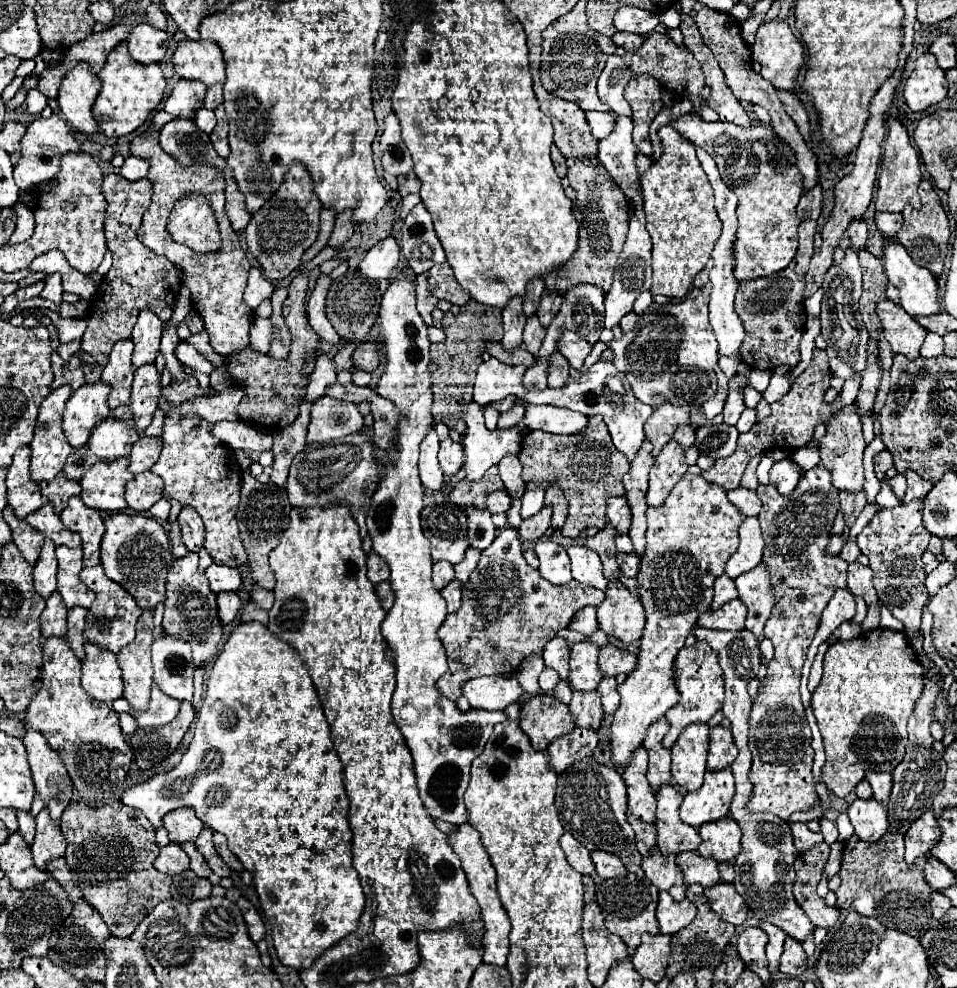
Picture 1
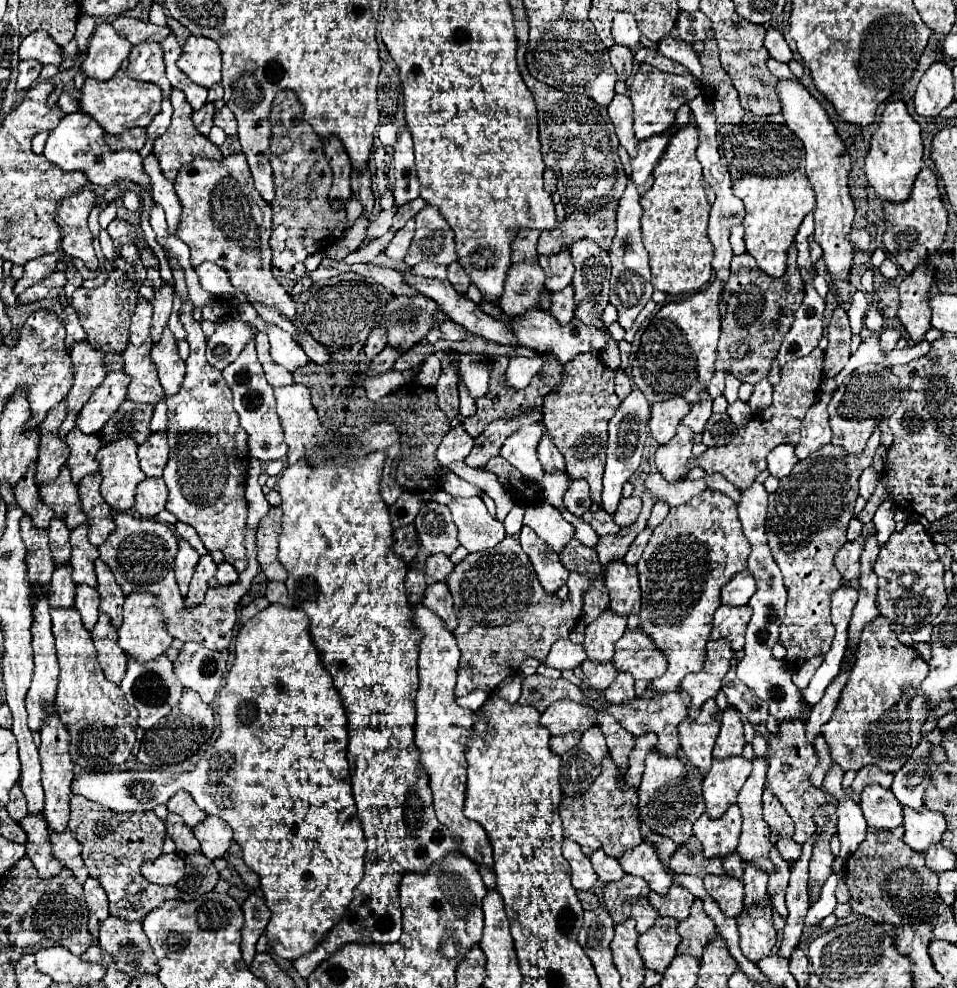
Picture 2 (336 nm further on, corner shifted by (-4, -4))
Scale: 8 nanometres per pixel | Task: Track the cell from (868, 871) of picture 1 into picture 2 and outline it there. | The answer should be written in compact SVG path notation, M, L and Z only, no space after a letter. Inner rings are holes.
M903 827L889 829L889 831L869 829L865 841L859 845L859 849L845 863L845 883L851 893L849 905L851 905L853 913L871 917L877 923L889 923L893 927L899 927L905 921L931 923L937 917L939 903L941 903L939 895L937 895L937 875L925 867L925 853L915 853L903 841Z

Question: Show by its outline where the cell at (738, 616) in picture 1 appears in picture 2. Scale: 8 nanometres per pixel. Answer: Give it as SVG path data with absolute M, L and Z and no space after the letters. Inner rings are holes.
M721 605L715 611L713 617L713 631L711 631L711 639L729 639L735 649L737 645L743 647L743 635L745 629L749 625L751 619L751 607L743 605L743 607L733 607L733 605Z

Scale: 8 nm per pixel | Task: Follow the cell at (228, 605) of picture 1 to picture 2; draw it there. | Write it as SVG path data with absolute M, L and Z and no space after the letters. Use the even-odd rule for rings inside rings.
M117 513L115 517L115 531L107 537L103 545L99 545L99 557L105 561L105 565L113 571L117 585L125 595L131 593L151 593L155 597L155 607L165 619L167 631L171 637L177 637L181 641L195 641L205 643L207 649L223 651L231 645L233 639L233 627L237 623L237 603L239 599L249 591L253 577L259 573L259 561L257 561L257 531L249 525L245 525L245 549L249 565L239 575L239 583L233 585L219 585L209 587L207 597L203 603L195 607L187 607L185 597L179 593L179 587L175 583L175 553L177 553L177 537L175 533L155 519L131 515L131 513Z

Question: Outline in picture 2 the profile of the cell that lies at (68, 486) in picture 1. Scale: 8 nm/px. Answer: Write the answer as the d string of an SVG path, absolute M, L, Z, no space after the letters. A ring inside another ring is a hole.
M77 427L71 429L65 437L69 447L67 467L71 471L71 479L77 483L85 475L97 473L99 465L95 461L95 453L101 449L101 439L97 435L85 435Z

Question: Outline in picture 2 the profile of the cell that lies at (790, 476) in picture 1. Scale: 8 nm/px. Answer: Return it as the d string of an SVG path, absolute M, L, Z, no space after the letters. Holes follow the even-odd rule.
M779 445L767 455L767 463L769 463L767 469L777 479L783 479L783 477L787 477L791 473L791 469L795 467L797 461L799 459L797 459L797 455L795 455L791 445Z

